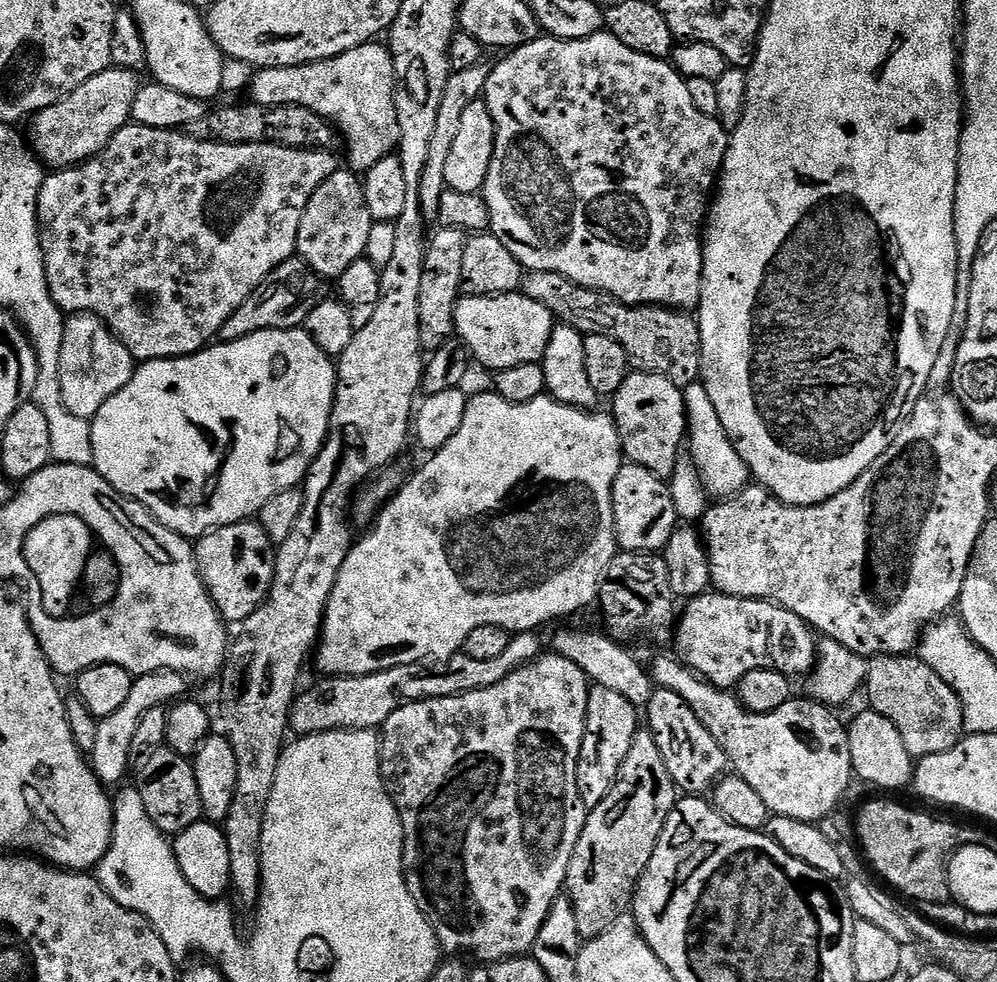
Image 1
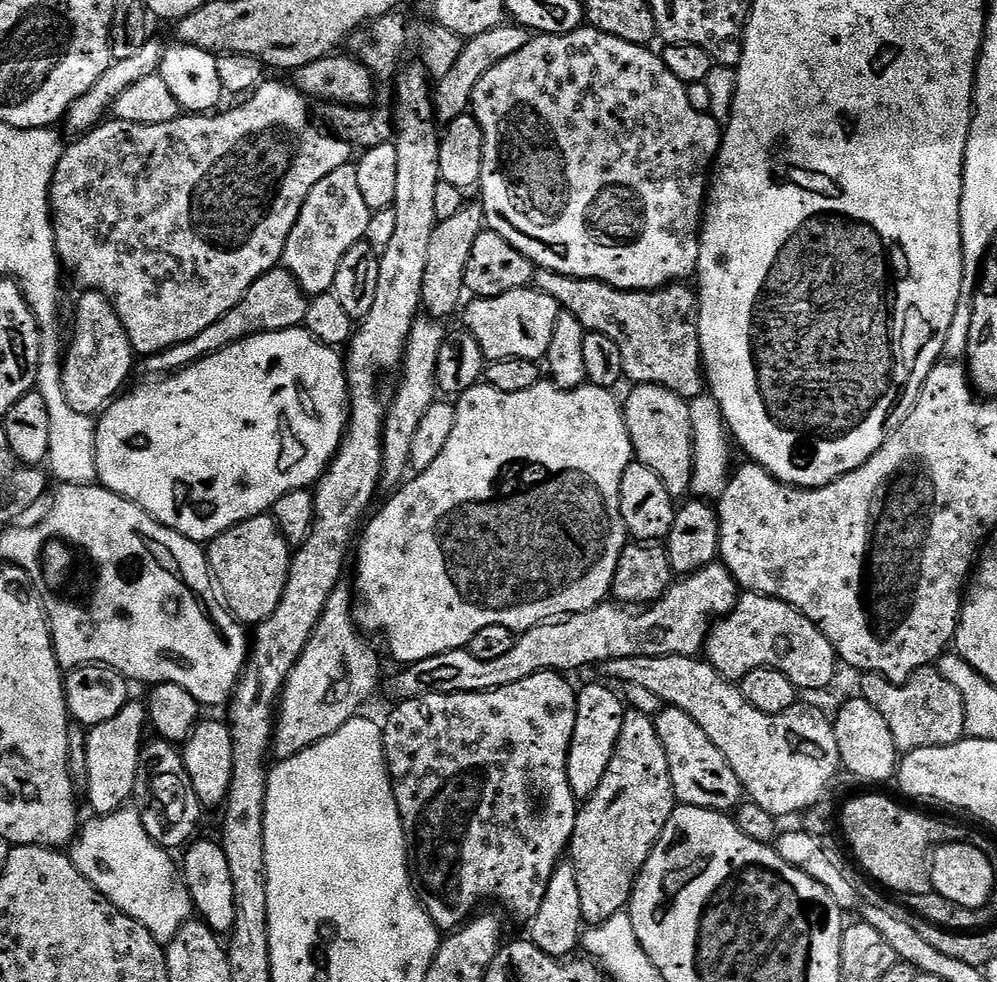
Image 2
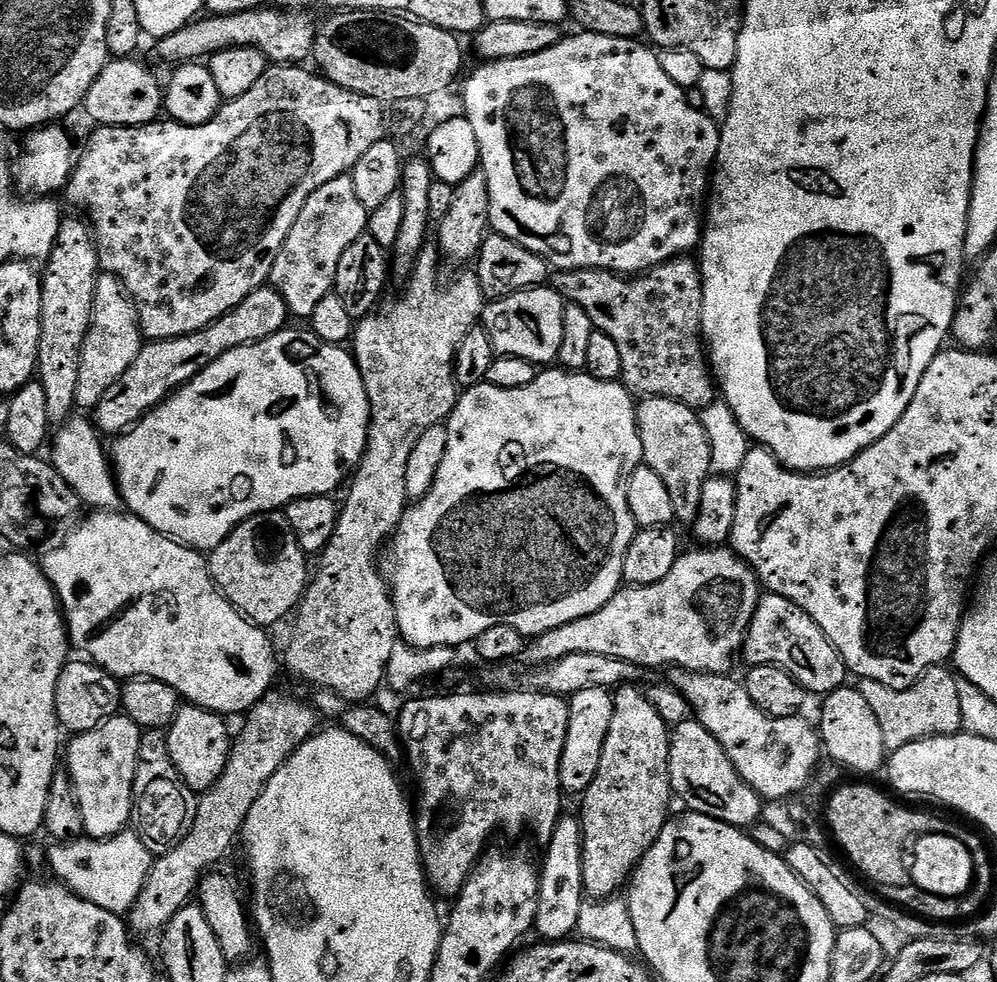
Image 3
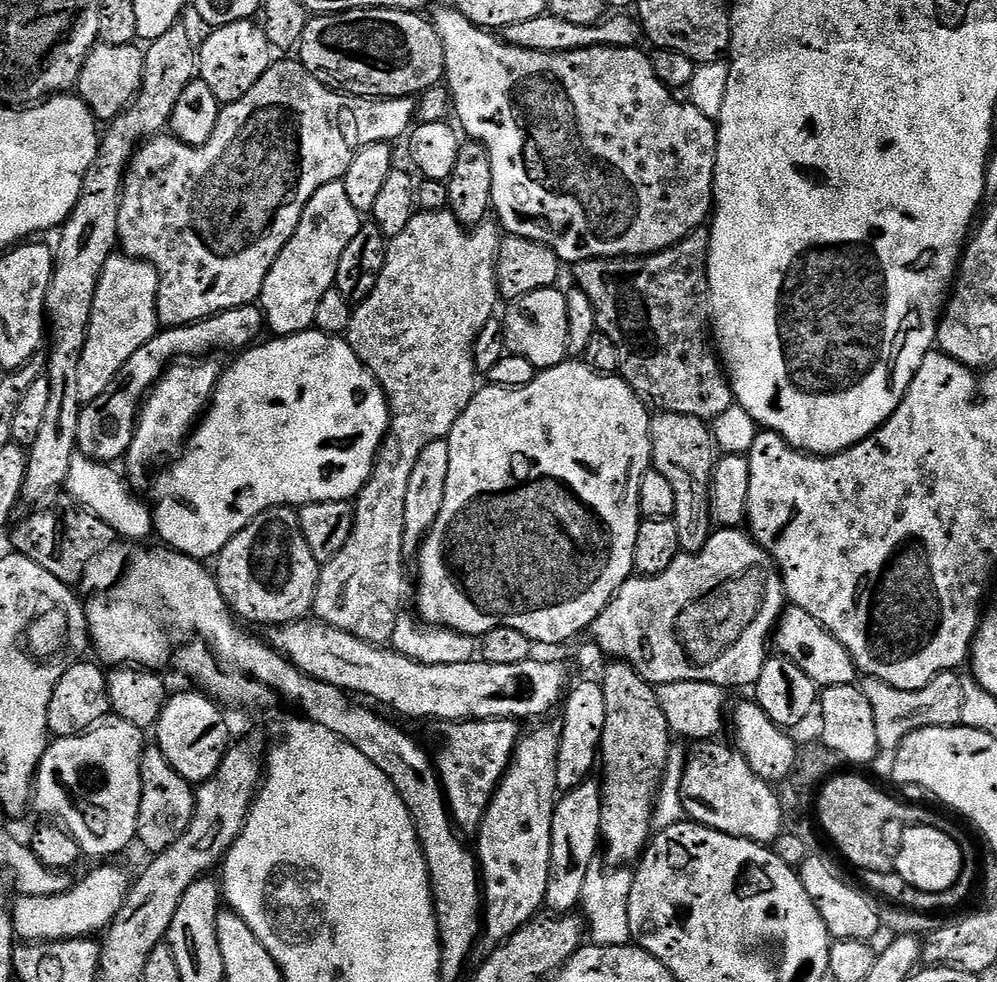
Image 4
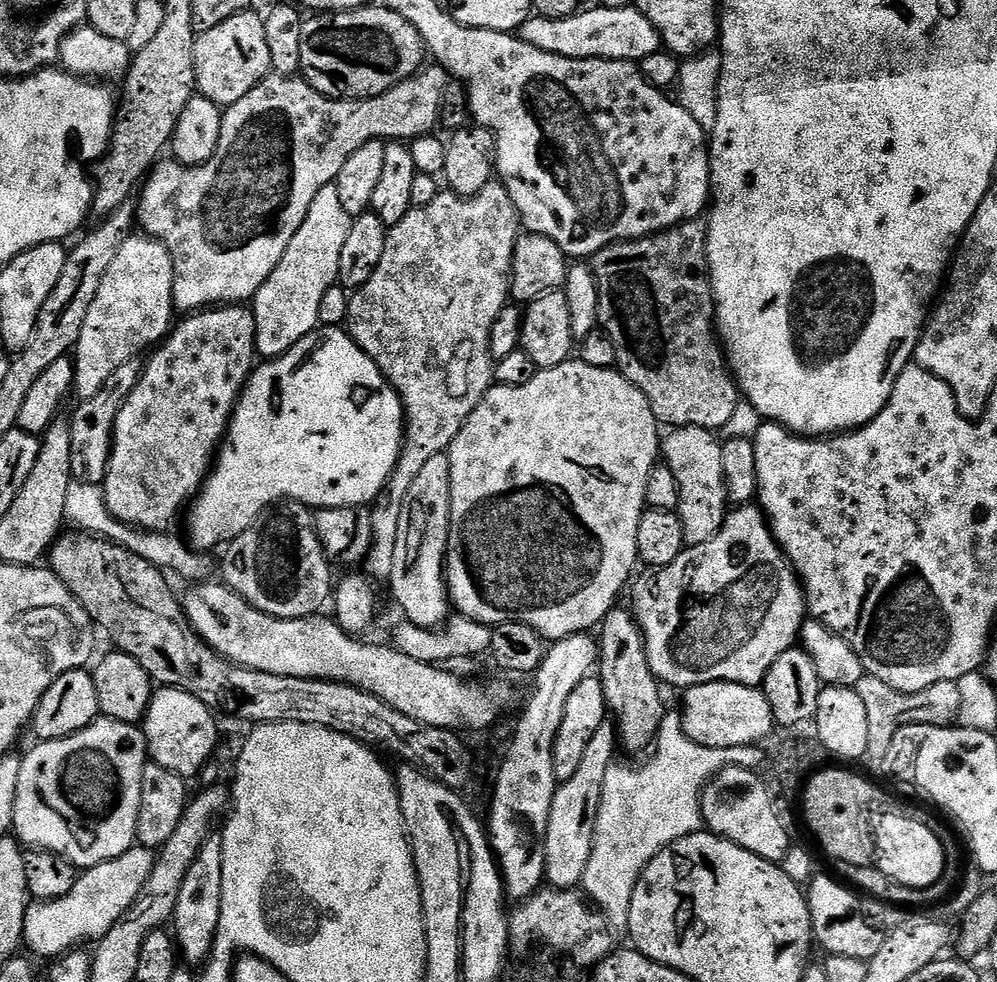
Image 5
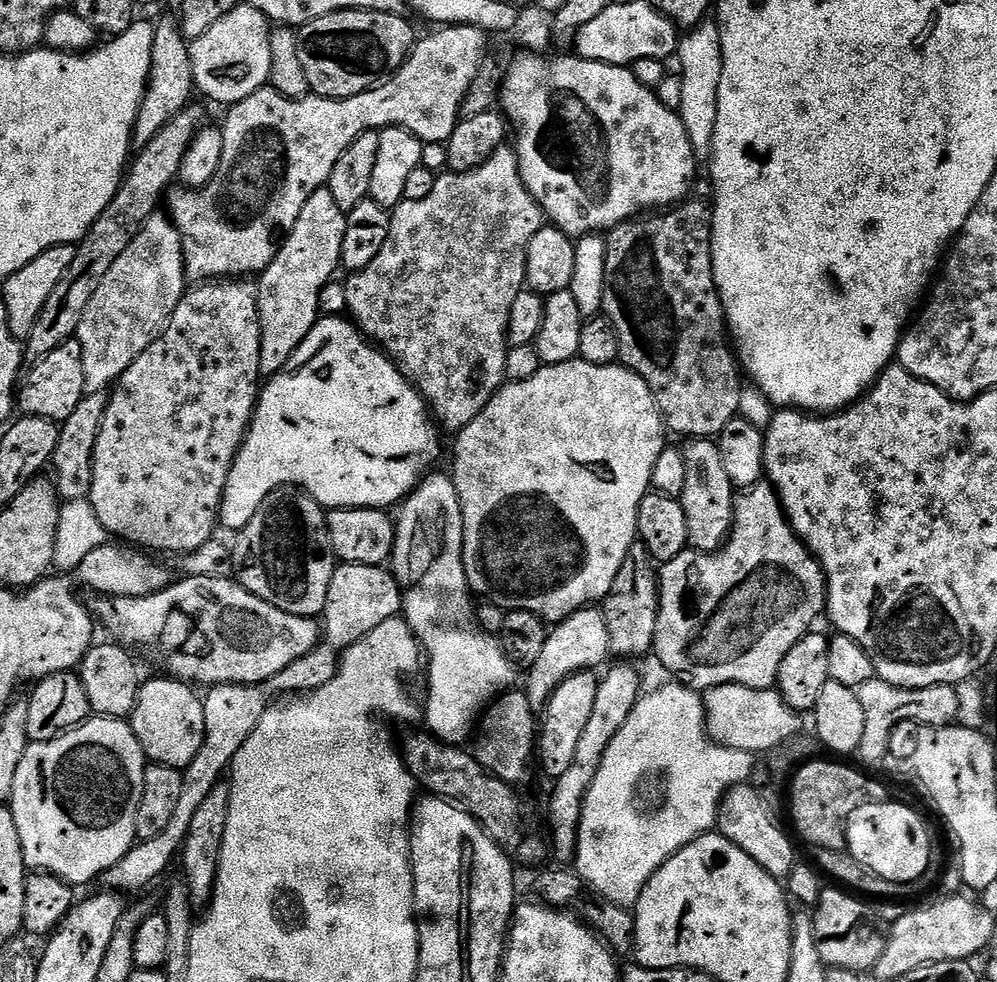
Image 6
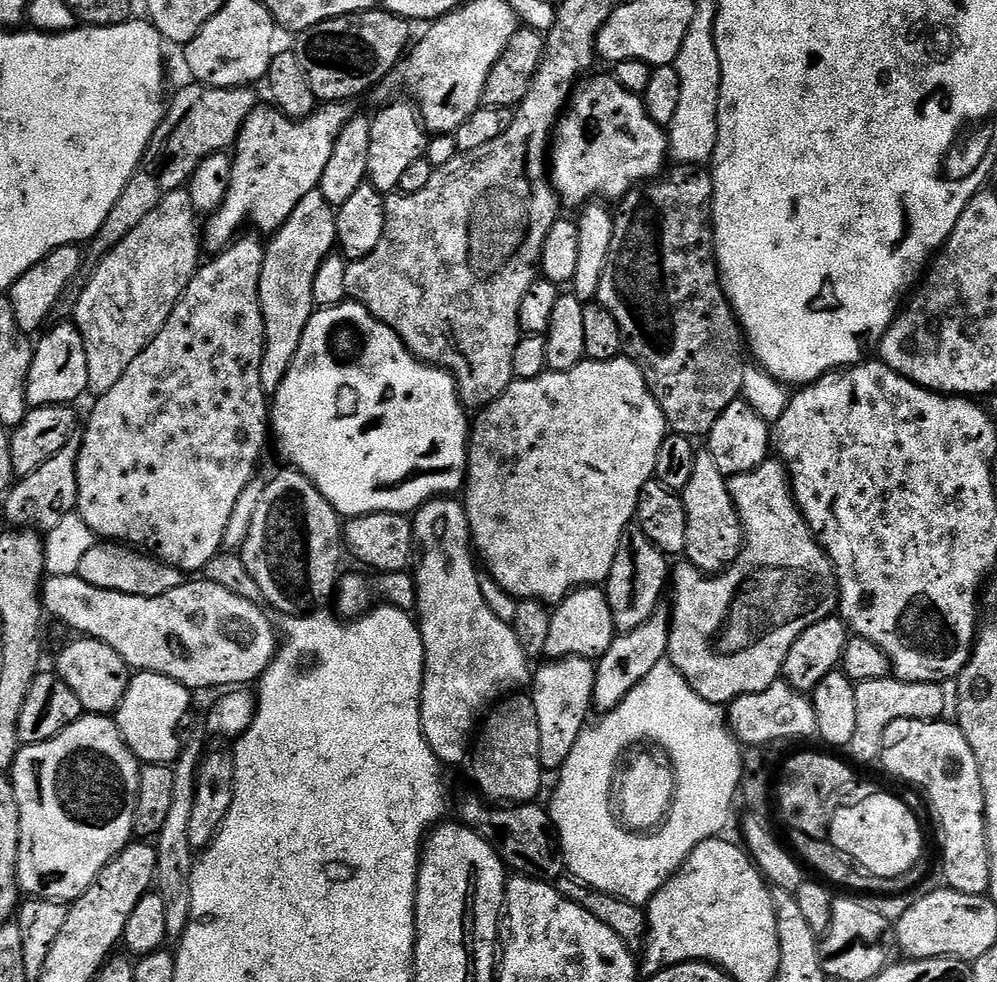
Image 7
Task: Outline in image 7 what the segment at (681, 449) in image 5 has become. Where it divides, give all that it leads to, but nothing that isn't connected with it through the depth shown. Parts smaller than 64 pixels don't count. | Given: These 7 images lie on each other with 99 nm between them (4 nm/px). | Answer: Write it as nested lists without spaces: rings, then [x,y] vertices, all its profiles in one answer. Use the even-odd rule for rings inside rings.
[[[707,450],[697,451],[694,474],[690,474],[690,482],[686,482],[682,499],[686,506],[686,546],[683,555],[687,563],[705,574],[719,574],[727,570],[744,547],[744,527],[728,489],[728,477],[718,470]]]

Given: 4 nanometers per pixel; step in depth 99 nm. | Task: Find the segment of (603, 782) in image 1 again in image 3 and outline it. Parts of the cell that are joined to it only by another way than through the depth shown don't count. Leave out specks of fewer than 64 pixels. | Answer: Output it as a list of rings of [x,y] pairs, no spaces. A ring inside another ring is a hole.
[[[607,688],[594,690],[578,690],[568,700],[568,729],[566,730],[566,746],[562,750],[560,763],[560,787],[565,793],[582,794],[594,782],[594,774],[598,774],[598,762],[602,762],[602,746],[606,746],[606,734],[610,734],[610,718],[614,718],[613,693]]]

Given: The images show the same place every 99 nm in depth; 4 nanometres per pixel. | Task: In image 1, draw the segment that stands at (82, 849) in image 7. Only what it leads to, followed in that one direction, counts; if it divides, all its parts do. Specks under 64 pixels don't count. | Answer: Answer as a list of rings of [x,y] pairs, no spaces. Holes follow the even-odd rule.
[[[152,672],[148,676],[137,676],[132,681],[130,695],[126,702],[122,702],[119,710],[114,710],[104,720],[99,721],[98,738],[95,739],[95,747],[90,753],[90,763],[96,772],[101,784],[105,786],[119,785],[128,768],[132,764],[130,746],[134,742],[134,733],[138,731],[138,722],[146,718],[146,714],[155,708],[164,708],[173,702],[179,701],[185,695],[189,681],[178,672]]]

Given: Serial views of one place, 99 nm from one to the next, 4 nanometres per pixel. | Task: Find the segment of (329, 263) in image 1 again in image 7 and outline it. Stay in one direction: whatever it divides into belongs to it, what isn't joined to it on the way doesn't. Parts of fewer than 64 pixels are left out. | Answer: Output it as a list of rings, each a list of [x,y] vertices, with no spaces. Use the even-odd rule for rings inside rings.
[[[318,190],[306,194],[298,206],[294,206],[294,214],[267,241],[264,250],[264,265],[260,279],[260,305],[264,315],[264,353],[262,354],[262,386],[265,393],[275,394],[282,386],[290,366],[294,362],[294,354],[298,354],[298,346],[302,342],[302,334],[310,322],[314,311],[314,274],[318,274],[318,266],[330,255],[333,255],[336,243],[336,208]]]

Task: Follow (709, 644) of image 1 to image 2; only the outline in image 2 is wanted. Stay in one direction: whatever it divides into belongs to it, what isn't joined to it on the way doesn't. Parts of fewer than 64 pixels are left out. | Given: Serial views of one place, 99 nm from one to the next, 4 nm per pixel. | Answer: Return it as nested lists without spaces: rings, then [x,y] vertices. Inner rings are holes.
[[[744,592],[740,599],[737,600],[734,610],[728,613],[727,616],[719,617],[719,619],[713,623],[712,627],[708,629],[708,638],[704,641],[702,652],[708,663],[712,664],[714,666],[714,670],[718,670],[718,674],[723,676],[725,680],[739,682],[746,674],[750,674],[750,670],[773,668],[782,674],[786,674],[786,678],[790,678],[790,682],[794,682],[794,686],[797,690],[804,691],[805,688],[808,692],[820,692],[823,688],[830,687],[832,679],[836,676],[836,664],[838,665],[838,657],[836,655],[836,651],[834,650],[834,646],[820,632],[820,627],[818,627],[818,625],[814,622],[810,622],[810,618],[803,616],[797,608],[790,606],[786,601],[775,600],[773,596],[760,596],[756,592]]]

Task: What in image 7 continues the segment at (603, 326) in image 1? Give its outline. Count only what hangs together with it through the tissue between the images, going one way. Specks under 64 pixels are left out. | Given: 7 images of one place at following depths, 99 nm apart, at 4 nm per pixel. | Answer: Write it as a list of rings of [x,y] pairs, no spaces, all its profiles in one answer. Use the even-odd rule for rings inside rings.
[[[681,164],[673,167],[673,172],[647,181],[635,188],[624,197],[622,207],[625,212],[615,217],[614,239],[610,241],[610,255],[606,257],[606,270],[602,270],[602,282],[598,286],[596,300],[603,308],[614,314],[618,321],[618,330],[622,330],[624,343],[623,355],[633,360],[640,367],[646,386],[651,390],[653,398],[658,402],[662,414],[666,418],[669,429],[677,436],[689,438],[707,437],[708,431],[718,422],[719,416],[730,406],[730,402],[741,399],[742,374],[746,367],[746,341],[736,311],[724,292],[720,283],[720,269],[716,266],[716,239],[712,237],[712,174],[707,167],[695,164]]]

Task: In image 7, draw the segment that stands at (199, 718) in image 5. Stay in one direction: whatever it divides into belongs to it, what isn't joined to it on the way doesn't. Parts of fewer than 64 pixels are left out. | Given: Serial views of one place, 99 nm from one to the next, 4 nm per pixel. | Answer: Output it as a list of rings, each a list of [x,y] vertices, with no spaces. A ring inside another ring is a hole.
[[[136,672],[128,681],[128,689],[117,706],[114,719],[126,746],[141,765],[175,764],[180,756],[180,727],[192,708],[193,693],[186,686],[153,672]]]

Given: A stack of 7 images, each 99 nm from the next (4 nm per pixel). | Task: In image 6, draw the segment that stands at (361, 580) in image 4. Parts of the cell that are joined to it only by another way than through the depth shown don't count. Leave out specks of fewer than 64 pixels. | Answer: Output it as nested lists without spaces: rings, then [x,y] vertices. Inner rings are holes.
[[[505,146],[499,148],[493,156],[482,166],[478,166],[469,172],[445,171],[437,175],[434,182],[434,190],[430,190],[427,198],[420,199],[419,202],[404,200],[398,207],[390,212],[390,234],[386,234],[386,242],[382,250],[366,266],[366,270],[351,273],[343,281],[346,290],[346,302],[348,312],[357,328],[364,333],[371,343],[375,344],[389,360],[395,364],[396,369],[407,378],[416,391],[424,397],[435,423],[439,425],[445,433],[459,434],[494,398],[494,394],[505,383],[506,377],[506,354],[508,353],[508,323],[510,322],[510,306],[514,306],[514,298],[525,291],[526,288],[526,252],[530,246],[530,238],[538,234],[540,228],[545,227],[546,217],[540,208],[540,203],[530,194],[530,190],[522,182],[520,173],[520,160],[516,156],[516,148]]]

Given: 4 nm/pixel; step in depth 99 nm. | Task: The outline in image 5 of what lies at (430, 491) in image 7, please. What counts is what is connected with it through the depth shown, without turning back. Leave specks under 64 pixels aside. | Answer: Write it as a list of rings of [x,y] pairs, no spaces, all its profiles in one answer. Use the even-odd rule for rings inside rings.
[[[320,326],[317,327],[316,331],[311,332],[306,338],[302,338],[302,342],[298,342],[294,347],[289,350],[285,356],[277,356],[274,360],[261,363],[259,367],[253,371],[252,375],[248,377],[247,384],[244,385],[244,391],[240,393],[240,399],[236,401],[236,408],[232,412],[232,420],[228,424],[228,430],[224,434],[224,439],[216,453],[216,459],[212,466],[212,471],[208,474],[208,479],[205,480],[203,488],[200,489],[198,495],[195,497],[194,503],[191,505],[192,508],[192,521],[189,522],[188,528],[192,531],[192,540],[190,539],[191,547],[197,550],[212,550],[208,548],[216,548],[221,546],[227,546],[232,541],[238,539],[248,527],[256,521],[257,516],[264,511],[265,508],[271,508],[273,504],[281,500],[296,500],[299,504],[307,504],[309,508],[313,510],[319,510],[321,508],[358,508],[361,506],[368,506],[375,501],[376,497],[383,492],[385,486],[388,485],[388,479],[392,476],[394,466],[398,462],[400,457],[400,448],[404,445],[404,403],[400,400],[400,395],[397,394],[392,385],[387,383],[384,379],[384,375],[378,370],[378,366],[375,362],[370,359],[369,356],[352,341],[351,336],[348,335],[347,331],[340,326]]]

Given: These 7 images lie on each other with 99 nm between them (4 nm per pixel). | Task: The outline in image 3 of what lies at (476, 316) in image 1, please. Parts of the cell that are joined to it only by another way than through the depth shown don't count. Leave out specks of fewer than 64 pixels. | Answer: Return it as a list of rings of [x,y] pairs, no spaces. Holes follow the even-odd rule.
[[[551,286],[510,294],[501,300],[485,303],[482,327],[486,330],[497,356],[513,356],[537,366],[548,366],[559,357],[562,350],[565,303],[564,297],[559,296]]]

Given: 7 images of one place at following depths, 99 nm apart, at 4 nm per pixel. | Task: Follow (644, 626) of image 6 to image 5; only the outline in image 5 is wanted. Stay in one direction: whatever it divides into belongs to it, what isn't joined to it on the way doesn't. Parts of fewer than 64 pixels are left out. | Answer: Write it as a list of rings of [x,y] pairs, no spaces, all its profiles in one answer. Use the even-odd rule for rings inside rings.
[[[617,606],[606,614],[598,632],[598,643],[598,675],[608,703],[608,712],[616,725],[619,743],[623,751],[625,748],[628,752],[651,749],[656,737],[660,735],[660,724],[666,715],[664,700],[660,697],[662,685],[650,670],[644,649],[644,635],[627,607]]]

